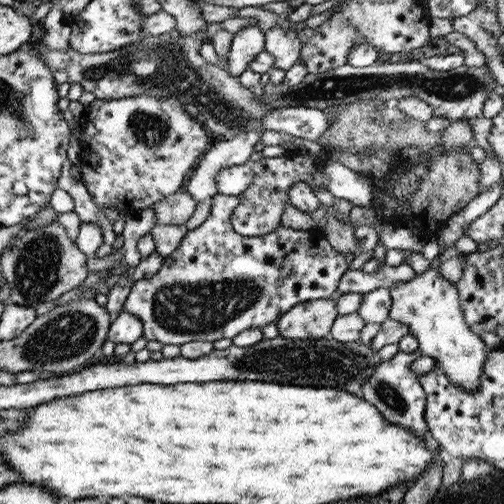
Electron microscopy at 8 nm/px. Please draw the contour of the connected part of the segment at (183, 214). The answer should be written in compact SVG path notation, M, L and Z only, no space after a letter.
M182 189L154 202L150 208L156 224L183 224L195 210L197 203Z

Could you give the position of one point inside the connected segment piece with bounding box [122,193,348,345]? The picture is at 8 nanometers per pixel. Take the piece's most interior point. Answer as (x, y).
(216, 283)

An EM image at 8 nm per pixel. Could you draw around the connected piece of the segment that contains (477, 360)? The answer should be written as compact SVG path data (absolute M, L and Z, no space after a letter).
M441 244L439 247L436 257L429 263L429 268L421 273L415 273L414 277L407 282L392 282L390 284L388 292L391 296L391 304L387 316L391 320L402 322L408 328L409 334L416 338L418 349L423 355L430 356L438 362L451 384L463 387L469 392L475 392L478 387L478 376L486 357L485 344L466 325L459 306L456 286L439 275L440 260L443 261L448 256L448 253L441 249Z

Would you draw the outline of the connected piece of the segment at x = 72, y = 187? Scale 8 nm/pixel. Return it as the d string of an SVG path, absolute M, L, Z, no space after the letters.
M67 159L57 178L57 188L66 191L73 201L73 211L77 214L80 221L99 224L101 226L102 243L111 245L115 234L112 231L112 222L109 222L102 210L91 200L87 189L80 181L74 179L69 173L72 166L71 161Z

